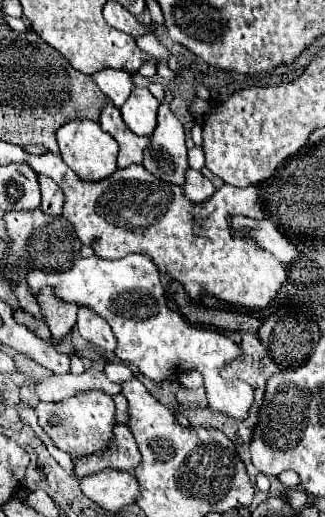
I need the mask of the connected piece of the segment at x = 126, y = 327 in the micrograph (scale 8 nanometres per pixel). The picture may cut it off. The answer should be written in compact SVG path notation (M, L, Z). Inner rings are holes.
M133 253L119 261L109 261L101 257L77 259L75 265L65 271L39 271L31 267L27 271L27 283L33 293L41 287L55 287L57 297L63 301L85 305L103 315L117 338L115 354L119 359L133 363L145 377L161 383L163 379L177 375L181 371L199 371L205 381L208 407L217 409L235 419L245 419L253 403L253 387L243 381L223 381L219 371L237 361L243 351L241 345L233 343L225 333L209 327L195 327L187 323L177 311L167 307L165 289L161 283L161 271L155 269L155 263L149 255ZM115 265L119 271L115 273Z

